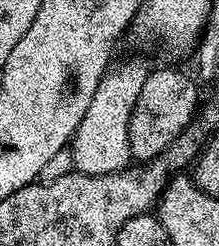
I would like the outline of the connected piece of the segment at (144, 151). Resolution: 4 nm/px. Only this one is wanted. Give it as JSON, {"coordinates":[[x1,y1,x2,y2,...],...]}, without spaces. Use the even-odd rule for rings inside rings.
{"coordinates":[[154,68,143,83,143,87,133,98,133,110,129,120,129,155,130,158,147,163,154,157,160,157,170,145,178,140,177,137,189,125,193,112,197,109,197,85,185,73,177,69,156,69]]}

